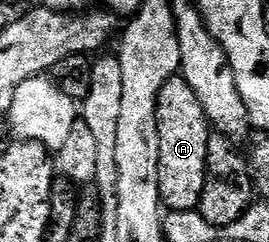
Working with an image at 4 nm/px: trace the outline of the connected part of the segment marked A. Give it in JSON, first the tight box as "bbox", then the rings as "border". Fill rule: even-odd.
{"bbox":[157,76,211,212],"border":[[[172,76],[157,103],[159,126],[159,194],[162,205],[169,212],[192,212],[203,198],[203,184],[207,178],[207,142],[211,125],[195,90],[187,86],[185,77]]]}

